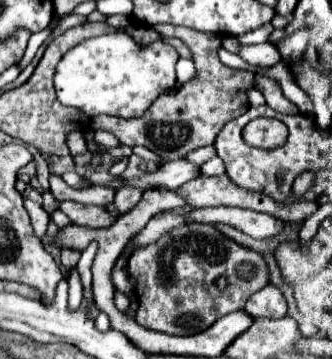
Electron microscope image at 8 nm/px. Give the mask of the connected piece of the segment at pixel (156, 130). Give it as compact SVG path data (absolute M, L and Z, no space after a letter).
M157 24L155 30L159 34L165 34L167 38L179 38L189 46L193 54L193 62L197 66L197 78L183 84L175 94L159 96L141 118L125 120L125 118L102 114L93 118L93 126L99 128L101 123L103 130L113 132L127 146L141 144L165 160L177 160L187 156L199 146L213 144L221 128L229 120L241 116L241 112L247 110L249 106L247 88L253 84L253 72L227 68L219 60L217 50L221 48L221 36L217 34L207 34L173 24Z

